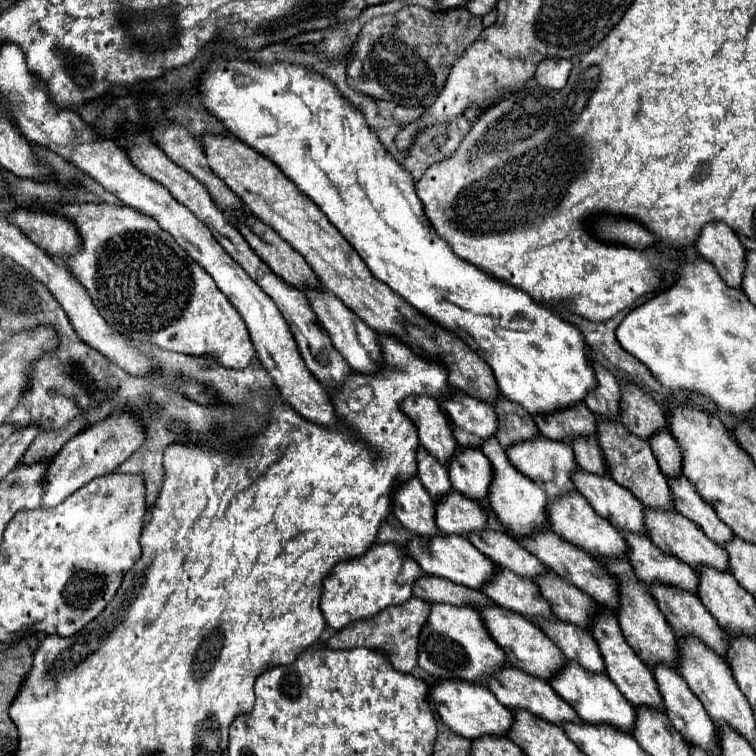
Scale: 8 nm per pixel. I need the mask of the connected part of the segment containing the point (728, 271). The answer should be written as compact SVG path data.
M711 222L703 228L697 246L699 254L711 262L727 286L741 290L745 274L745 248L737 234L723 222Z

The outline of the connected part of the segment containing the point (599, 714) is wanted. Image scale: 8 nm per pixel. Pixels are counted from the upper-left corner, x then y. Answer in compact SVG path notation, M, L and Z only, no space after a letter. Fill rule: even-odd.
M567 664L567 672L563 672L563 676L559 676L559 680L551 680L553 690L575 708L575 712L581 716L583 722L587 724L607 724L613 726L621 732L633 734L635 730L635 708L631 704L627 704L627 700L623 698L623 694L619 692L619 688L609 680L609 676L591 676L591 672L583 672L583 668L579 668L579 664Z

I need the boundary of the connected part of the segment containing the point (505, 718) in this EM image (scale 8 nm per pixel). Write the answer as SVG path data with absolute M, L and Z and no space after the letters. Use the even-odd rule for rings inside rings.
M443 680L437 682L429 696L443 724L455 734L465 736L469 740L477 740L481 736L507 736L515 722L513 712L509 708L503 708L503 704L495 700L489 688L475 688L475 684L461 684L461 680Z

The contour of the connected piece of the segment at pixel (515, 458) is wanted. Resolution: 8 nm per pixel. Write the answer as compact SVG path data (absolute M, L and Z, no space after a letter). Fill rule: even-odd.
M535 440L535 444L515 444L507 450L507 456L511 464L523 472L529 480L545 488L549 500L555 500L561 496L559 488L563 492L571 492L575 488L573 474L577 472L577 462L571 444L551 444L551 440Z

